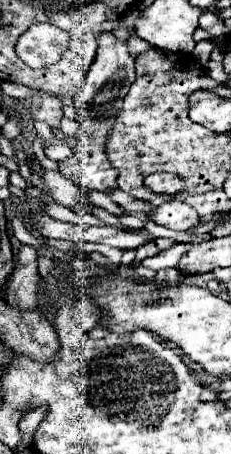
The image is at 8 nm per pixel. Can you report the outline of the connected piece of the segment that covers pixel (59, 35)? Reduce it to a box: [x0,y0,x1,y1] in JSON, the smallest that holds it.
[17,24,71,68]

